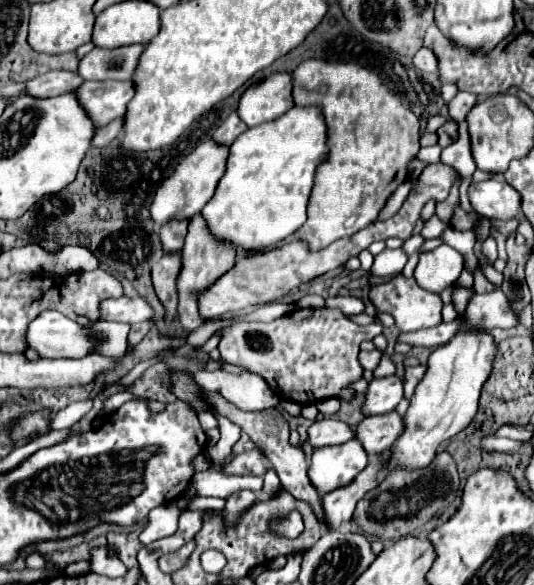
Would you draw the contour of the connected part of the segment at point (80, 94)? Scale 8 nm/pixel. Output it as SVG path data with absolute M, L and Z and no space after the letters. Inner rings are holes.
M117 80L83 82L83 86L79 90L71 90L71 94L83 102L83 110L91 114L91 122L95 122L97 130L125 114L127 102L133 98L133 84Z

